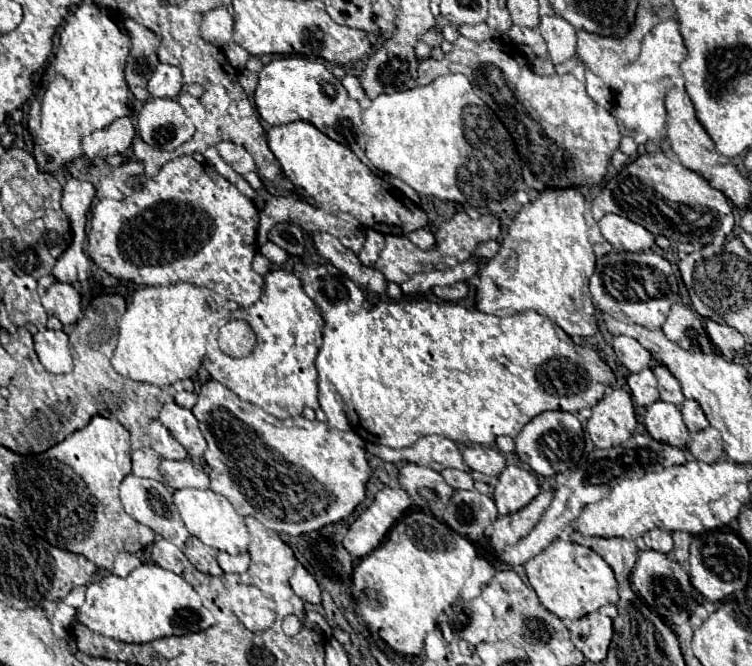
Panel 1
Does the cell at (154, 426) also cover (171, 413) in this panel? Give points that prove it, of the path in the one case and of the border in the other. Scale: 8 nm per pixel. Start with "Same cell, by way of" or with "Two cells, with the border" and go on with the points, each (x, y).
Two cells, with the border (159, 419), (171, 431), (173, 437), (185, 447), (189, 457)

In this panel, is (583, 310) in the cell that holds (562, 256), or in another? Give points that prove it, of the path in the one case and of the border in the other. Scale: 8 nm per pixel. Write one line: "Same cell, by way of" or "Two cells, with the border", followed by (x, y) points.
Same cell, by way of (570, 283)

